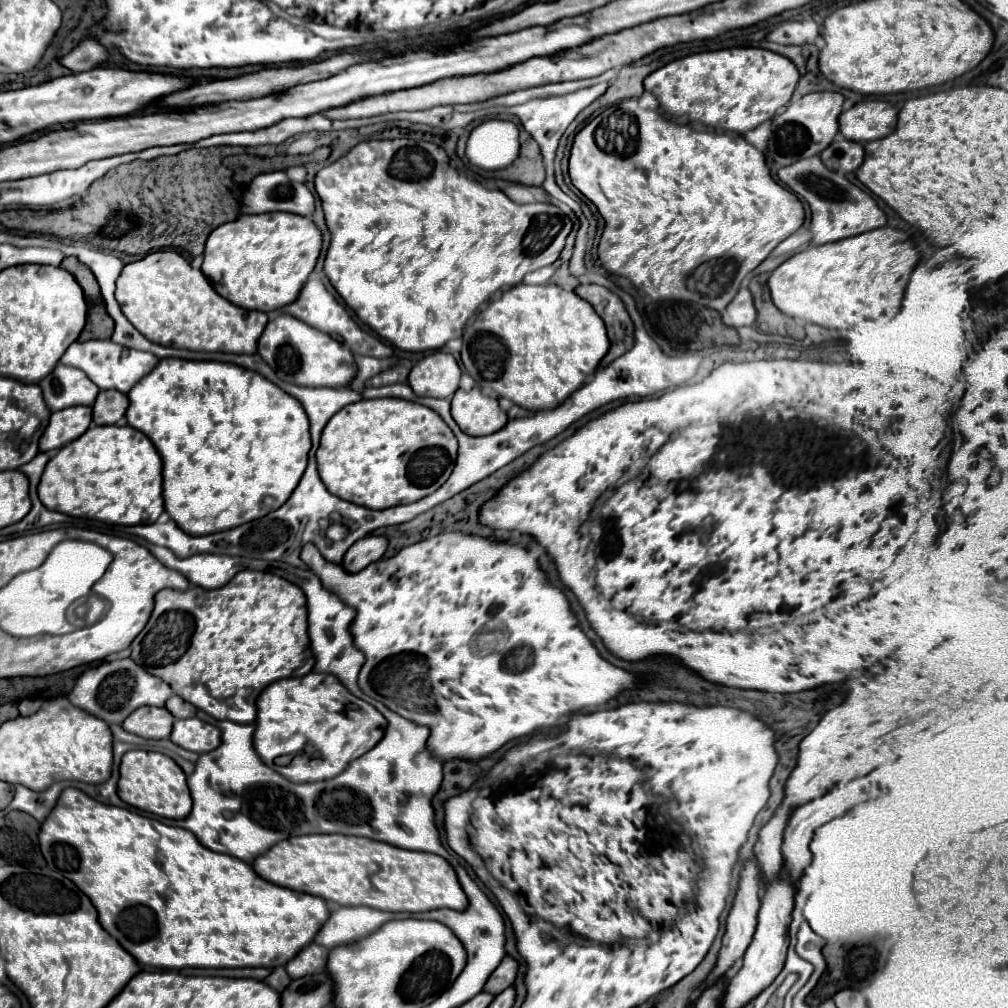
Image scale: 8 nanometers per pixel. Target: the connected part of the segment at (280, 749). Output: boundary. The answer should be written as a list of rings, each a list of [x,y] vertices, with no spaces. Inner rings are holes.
[[[309,672],[301,678],[285,678],[281,682],[273,682],[257,698],[257,710],[257,732],[253,734],[255,752],[261,756],[265,764],[269,764],[269,768],[281,772],[281,776],[285,776],[291,782],[317,782],[339,776],[351,760],[363,756],[381,740],[383,730],[387,726],[387,720],[371,704],[355,698],[335,676],[317,672]],[[281,756],[289,756],[291,760],[285,766],[281,766],[277,762],[277,758]]]

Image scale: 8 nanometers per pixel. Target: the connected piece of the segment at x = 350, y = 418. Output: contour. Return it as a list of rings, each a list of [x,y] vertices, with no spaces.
[[[373,398],[345,406],[327,422],[317,448],[319,478],[327,490],[371,510],[429,496],[447,482],[455,458],[457,438],[441,416],[403,398]]]

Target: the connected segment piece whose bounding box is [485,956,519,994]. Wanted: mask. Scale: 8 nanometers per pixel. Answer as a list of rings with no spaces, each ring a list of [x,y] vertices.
[[[505,956],[503,962],[497,966],[497,970],[489,976],[489,982],[485,984],[485,992],[491,992],[491,994],[499,994],[503,992],[505,988],[513,986],[515,978],[517,978],[517,960],[511,958],[511,956]]]

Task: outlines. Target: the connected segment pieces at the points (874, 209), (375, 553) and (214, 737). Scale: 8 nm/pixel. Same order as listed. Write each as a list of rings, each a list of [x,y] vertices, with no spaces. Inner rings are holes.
[[[813,156],[809,160],[799,160],[797,164],[791,164],[787,168],[781,168],[777,172],[779,180],[797,196],[803,196],[811,208],[811,244],[827,244],[837,242],[849,236],[857,236],[875,228],[881,228],[887,224],[887,218],[883,210],[877,206],[871,194],[861,190],[859,186],[851,184],[845,176],[825,168],[821,164],[819,156]]]
[[[365,536],[347,550],[343,566],[347,572],[359,572],[371,562],[377,562],[385,554],[385,550],[387,550],[387,540],[383,536]]]
[[[185,718],[175,720],[171,742],[175,742],[185,750],[205,754],[221,744],[221,732],[217,726],[211,726],[199,718]]]

